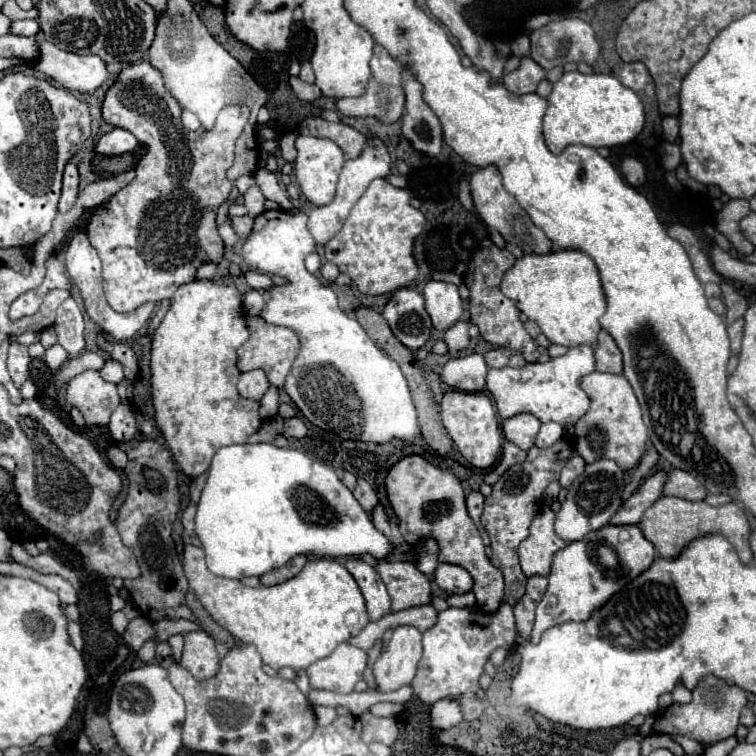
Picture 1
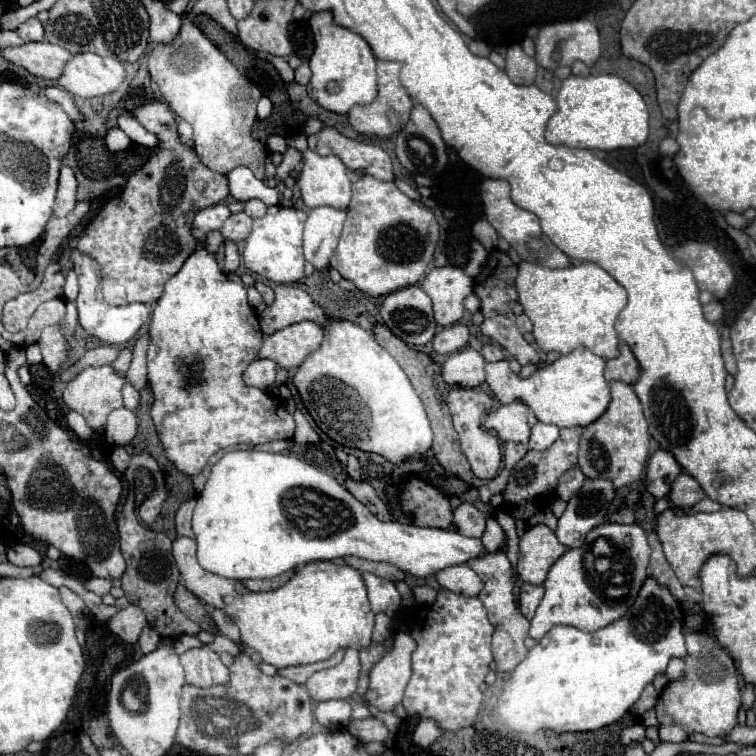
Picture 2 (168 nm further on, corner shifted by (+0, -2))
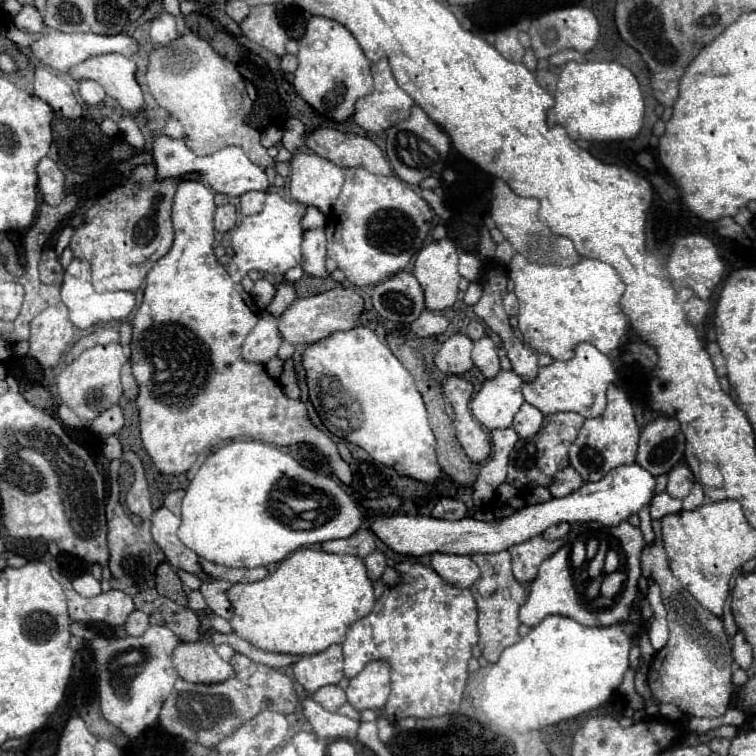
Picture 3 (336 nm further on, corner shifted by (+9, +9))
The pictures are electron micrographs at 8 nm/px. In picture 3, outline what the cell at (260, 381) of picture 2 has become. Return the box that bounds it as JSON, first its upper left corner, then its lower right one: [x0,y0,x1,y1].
[242,313,282,365]

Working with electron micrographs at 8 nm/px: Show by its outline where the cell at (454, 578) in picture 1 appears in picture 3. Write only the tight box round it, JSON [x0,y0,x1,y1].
[432,555,480,587]

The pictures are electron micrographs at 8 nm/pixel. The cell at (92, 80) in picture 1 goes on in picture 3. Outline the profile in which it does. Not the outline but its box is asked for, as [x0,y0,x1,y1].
[68,53,144,111]

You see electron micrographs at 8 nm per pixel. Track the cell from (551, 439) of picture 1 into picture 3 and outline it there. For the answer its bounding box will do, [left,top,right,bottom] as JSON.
[512,403,544,437]

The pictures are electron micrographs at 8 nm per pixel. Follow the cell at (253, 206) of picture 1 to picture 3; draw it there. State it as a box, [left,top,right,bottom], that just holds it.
[240,191,266,215]

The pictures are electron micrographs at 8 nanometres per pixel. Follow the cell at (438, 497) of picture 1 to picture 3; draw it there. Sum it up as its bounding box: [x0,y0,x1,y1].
[472,551,526,663]

